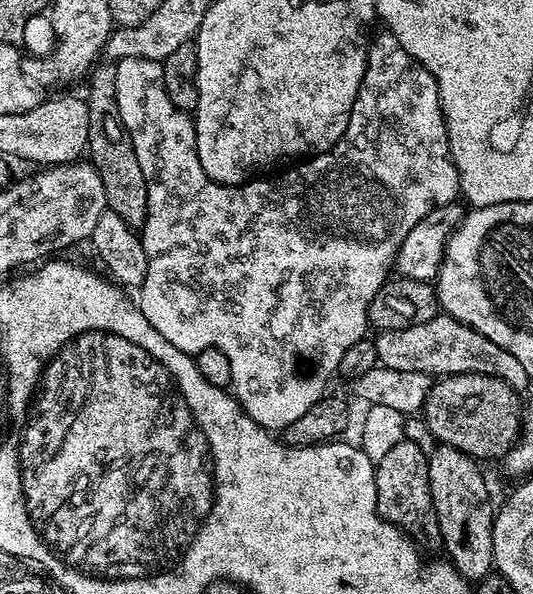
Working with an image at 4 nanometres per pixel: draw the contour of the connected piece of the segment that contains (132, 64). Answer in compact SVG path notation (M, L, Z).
M386 32L372 39L369 47L369 63L367 64L367 72L363 76L363 84L359 88L359 96L355 100L355 104L351 108L351 120L347 124L347 132L343 132L343 136L329 150L324 150L322 154L314 154L308 160L298 161L290 168L286 174L281 174L278 178L265 178L269 176L257 176L252 180L245 181L236 186L227 186L223 182L216 182L207 176L207 172L203 170L203 164L199 162L197 155L197 124L196 121L186 111L179 109L168 95L168 90L164 86L164 68L160 61L151 58L122 58L116 63L117 71L115 72L115 94L119 100L119 116L123 116L123 124L129 133L131 144L135 148L135 156L139 156L139 168L143 168L143 176L149 181L149 211L145 217L144 226L140 227L139 233L141 243L143 244L143 252L147 256L147 276L143 280L143 284L139 287L139 305L141 311L147 316L149 323L155 327L159 333L171 344L175 344L175 348L179 348L185 354L200 356L204 350L217 351L225 355L225 360L229 368L228 381L233 382L231 385L232 393L235 395L238 402L245 409L247 414L253 420L258 422L264 430L270 432L283 432L287 428L287 424L292 424L294 420L299 420L299 416L303 416L303 412L307 412L307 408L311 408L311 404L318 402L326 393L325 385L329 382L329 377L334 373L338 373L341 361L343 360L343 352L347 352L347 348L351 348L351 344L355 344L360 338L366 337L367 331L370 329L369 321L369 302L375 296L375 292L379 292L379 288L390 277L391 267L394 265L397 257L397 249L403 244L403 240L407 236L407 232L411 232L411 228L415 228L415 224L419 224L419 220L423 220L423 216L427 216L427 212L431 212L436 206L448 206L454 201L453 197L458 197L461 189L461 177L457 175L457 168L454 162L454 154L450 150L450 135L446 126L445 113L441 107L441 96L437 87L437 80L432 71L424 65L424 63L413 57L405 50L403 44L398 40L397 35L392 32Z

